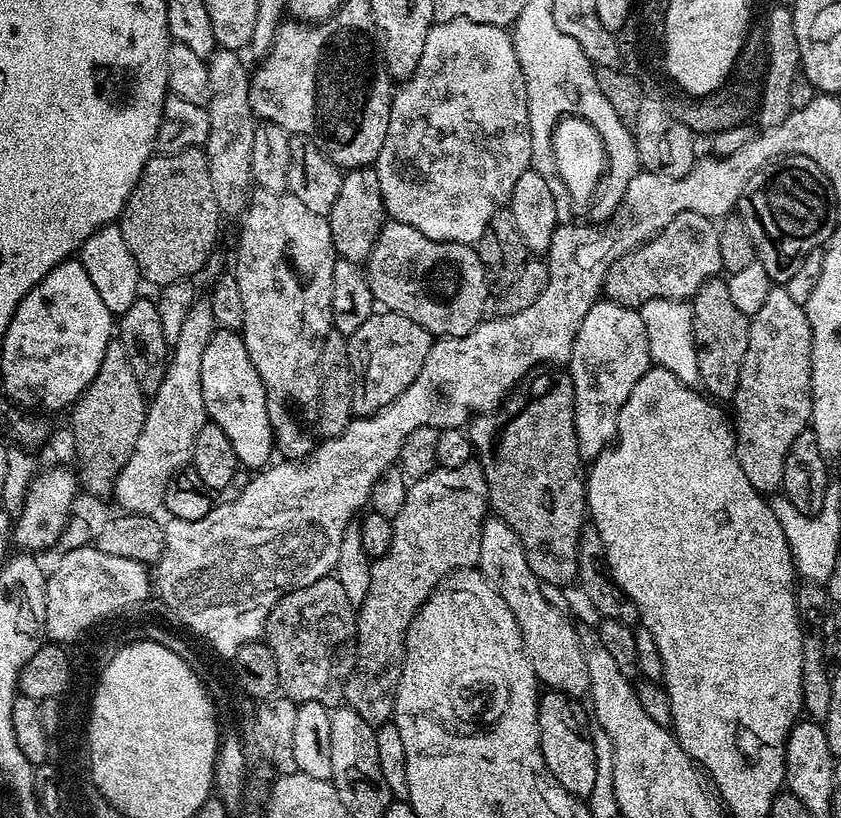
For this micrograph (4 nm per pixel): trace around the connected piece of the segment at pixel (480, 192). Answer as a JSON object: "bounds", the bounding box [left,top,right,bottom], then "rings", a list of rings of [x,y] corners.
{"bounds":[374,22,531,245],"rings":[[[482,22],[433,23],[414,74],[395,89],[386,142],[374,165],[385,213],[422,230],[431,240],[475,245],[490,218],[509,203],[518,178],[531,166],[528,95],[511,35]]]}

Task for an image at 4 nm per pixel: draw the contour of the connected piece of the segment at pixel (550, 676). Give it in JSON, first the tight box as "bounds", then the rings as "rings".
{"bounds":[478,519,588,698],"rings":[[[485,519],[478,568],[491,584],[500,589],[500,596],[506,602],[506,606],[510,606],[518,622],[518,630],[522,634],[524,652],[528,656],[537,681],[545,689],[554,692],[561,692],[573,698],[587,697],[588,671],[577,625],[572,625],[573,621],[563,612],[564,617],[544,597],[545,589],[534,574],[534,570],[530,570],[530,562],[526,562],[526,554],[522,550],[518,534],[514,534],[514,530],[505,520]]]}

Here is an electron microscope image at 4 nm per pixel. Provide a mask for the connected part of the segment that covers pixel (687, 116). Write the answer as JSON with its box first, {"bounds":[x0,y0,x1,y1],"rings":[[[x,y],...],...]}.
{"bounds":[679,31,768,138],"rings":[[[749,31],[728,79],[713,92],[689,99],[689,104],[684,109],[679,109],[680,121],[700,138],[711,138],[722,130],[734,130],[734,126],[749,123],[757,115],[760,106],[767,65],[768,44],[764,41],[763,31]]]}

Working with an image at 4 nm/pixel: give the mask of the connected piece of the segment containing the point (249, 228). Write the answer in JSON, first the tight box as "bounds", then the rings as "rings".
{"bounds":[234,190,338,457],"rings":[[[287,190],[282,192],[253,191],[242,220],[244,220],[244,229],[241,230],[240,241],[236,244],[236,269],[234,269],[234,275],[238,282],[238,294],[242,294],[242,314],[244,315],[242,335],[246,354],[250,354],[250,362],[254,362],[254,366],[262,378],[262,386],[266,390],[266,410],[270,414],[270,426],[275,447],[278,449],[279,455],[284,457],[287,452],[296,452],[296,444],[300,444],[300,440],[296,440],[296,436],[300,436],[300,428],[296,428],[296,424],[292,424],[292,416],[288,416],[288,408],[284,408],[284,404],[288,404],[288,396],[320,396],[318,358],[326,334],[333,331],[330,290],[332,289],[334,262],[338,257],[327,219],[318,214],[310,214],[310,210],[306,210],[306,206],[302,206],[302,202],[298,202],[298,198],[294,198]]]}

